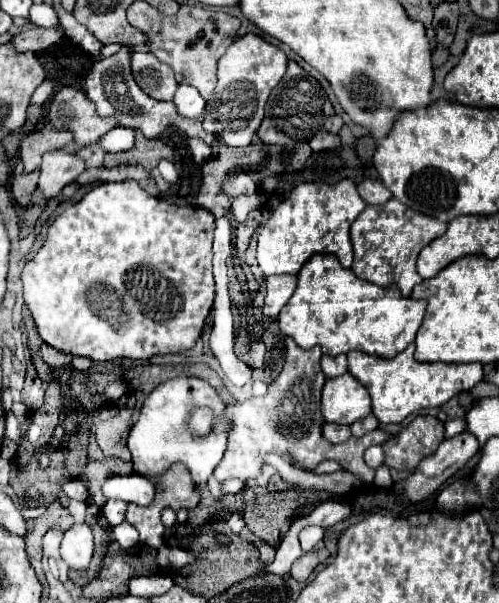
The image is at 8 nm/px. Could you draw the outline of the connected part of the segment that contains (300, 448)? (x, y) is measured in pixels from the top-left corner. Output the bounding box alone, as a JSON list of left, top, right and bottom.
[213,337,391,481]

